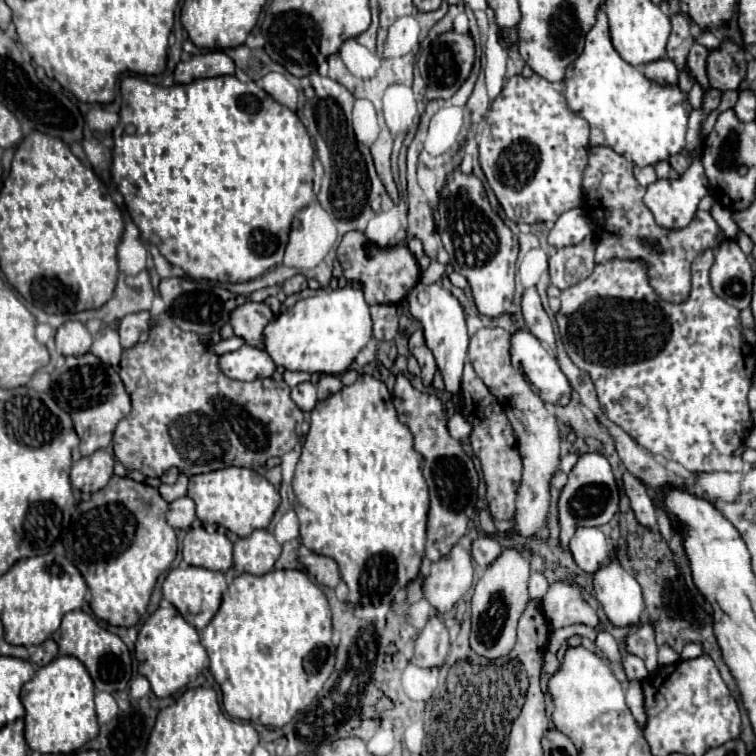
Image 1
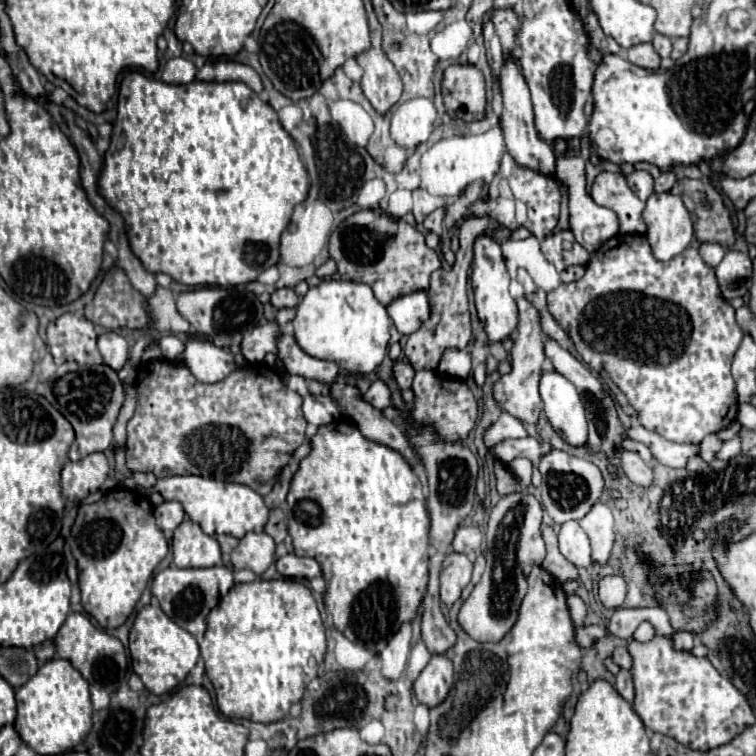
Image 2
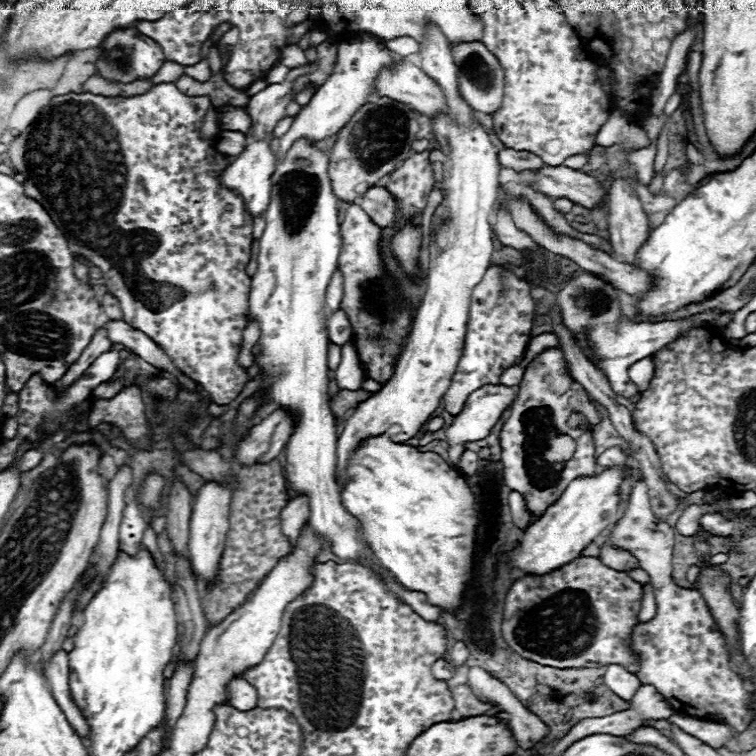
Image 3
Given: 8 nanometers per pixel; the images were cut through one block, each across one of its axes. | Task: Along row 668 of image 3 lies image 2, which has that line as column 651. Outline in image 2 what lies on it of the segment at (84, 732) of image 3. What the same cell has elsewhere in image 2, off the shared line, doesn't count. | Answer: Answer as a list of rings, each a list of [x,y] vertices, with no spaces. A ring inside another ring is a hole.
[[[638,44],[638,46],[632,46],[626,50],[626,58],[636,64],[636,66],[642,66],[642,68],[650,68],[650,70],[656,70],[660,68],[660,56],[658,52],[652,48],[652,44]]]

